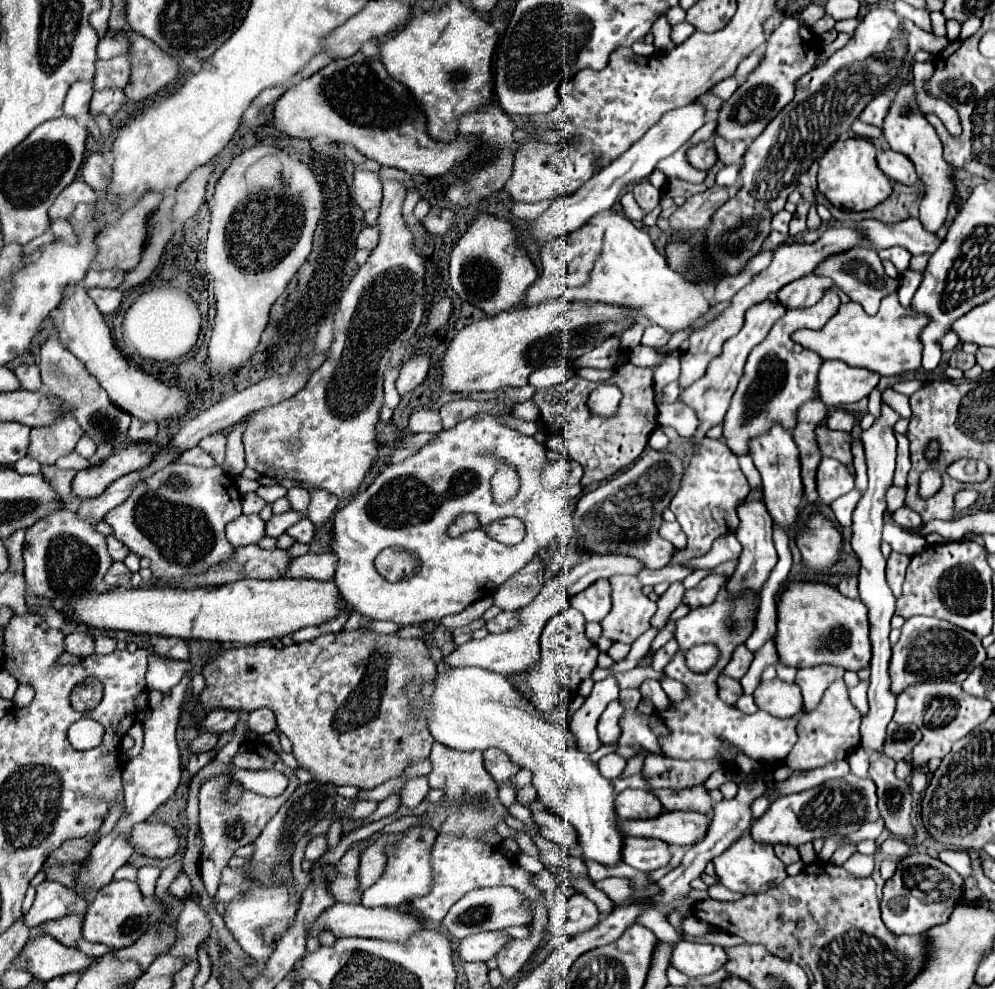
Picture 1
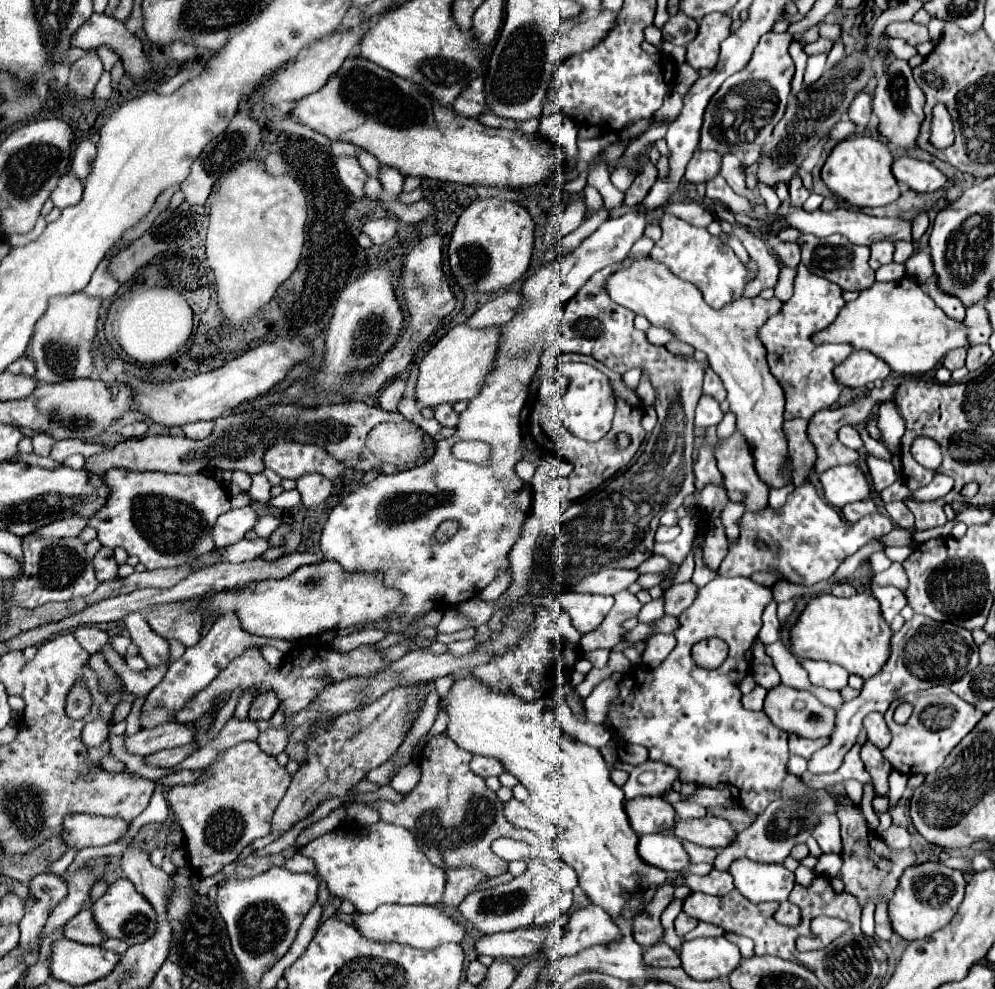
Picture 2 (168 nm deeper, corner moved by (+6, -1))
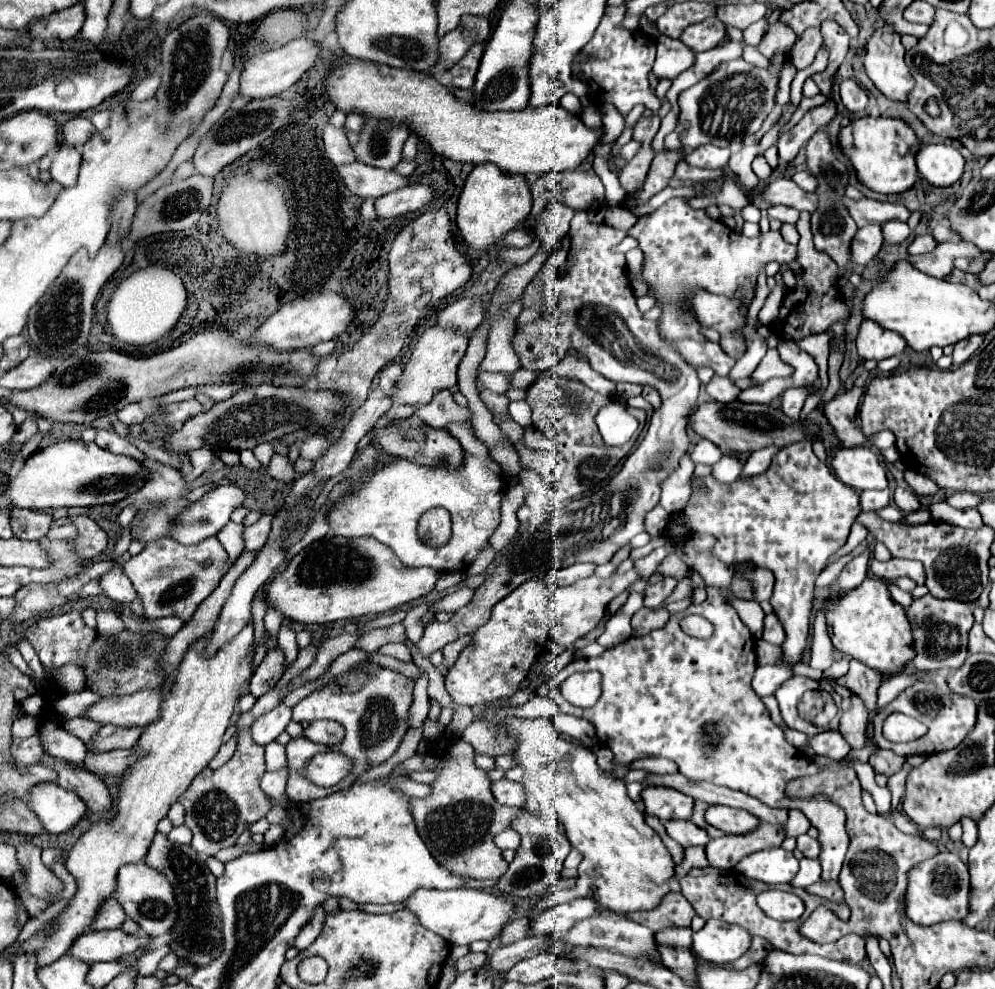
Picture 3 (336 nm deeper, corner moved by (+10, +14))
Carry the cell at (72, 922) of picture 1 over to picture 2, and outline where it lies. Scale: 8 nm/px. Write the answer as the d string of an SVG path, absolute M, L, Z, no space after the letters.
M81 910L77 916L73 916L73 920L69 920L69 924L63 926L63 934L65 938L73 940L73 942L81 942L81 944L101 944L105 940L105 936L97 930L91 910Z

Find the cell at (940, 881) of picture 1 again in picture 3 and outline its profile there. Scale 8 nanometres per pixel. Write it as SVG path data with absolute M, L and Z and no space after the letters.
M939 853L909 871L909 887L905 893L907 917L919 925L935 925L941 921L963 921L969 915L971 881L965 863L955 853Z

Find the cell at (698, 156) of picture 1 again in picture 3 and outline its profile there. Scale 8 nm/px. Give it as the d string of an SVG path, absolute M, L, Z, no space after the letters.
M701 145L693 151L687 153L685 161L693 167L703 167L703 169L723 169L731 157L729 149L721 149L715 145Z

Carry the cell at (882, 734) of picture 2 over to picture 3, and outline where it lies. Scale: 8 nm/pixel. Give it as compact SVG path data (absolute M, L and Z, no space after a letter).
M851 659L849 673L841 679L841 685L851 689L853 693L857 693L867 703L867 707L873 711L881 679L883 679L881 673L877 673L875 669L869 669L867 665L861 665L861 661Z

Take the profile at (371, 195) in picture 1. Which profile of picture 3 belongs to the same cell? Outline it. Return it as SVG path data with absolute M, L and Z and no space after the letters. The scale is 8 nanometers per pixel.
M325 125L325 129L323 129L323 143L325 143L325 155L327 155L327 159L331 163L343 165L343 163L355 161L353 149L351 149L343 129L333 127L333 125Z

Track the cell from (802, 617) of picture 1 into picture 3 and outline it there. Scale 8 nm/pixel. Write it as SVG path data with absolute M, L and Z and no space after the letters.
M867 577L857 589L845 593L841 599L833 599L827 605L827 621L831 631L831 641L837 649L859 659L861 663L877 669L883 675L893 675L915 657L911 623L905 609L895 603L887 587L877 577Z

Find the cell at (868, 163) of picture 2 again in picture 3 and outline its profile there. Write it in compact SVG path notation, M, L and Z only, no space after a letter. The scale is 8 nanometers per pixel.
M861 117L841 129L839 143L853 163L859 181L877 193L903 193L919 181L915 163L919 139L903 119Z

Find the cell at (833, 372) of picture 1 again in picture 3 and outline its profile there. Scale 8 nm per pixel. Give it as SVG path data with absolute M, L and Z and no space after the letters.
M863 321L857 335L857 351L861 359L881 361L893 355L901 355L905 347L905 339L899 333L889 333L875 321Z

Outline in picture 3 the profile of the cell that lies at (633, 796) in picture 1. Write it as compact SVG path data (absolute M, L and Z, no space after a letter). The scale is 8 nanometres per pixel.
M647 787L641 793L645 803L645 813L655 815L663 821L667 819L689 819L693 813L695 799L669 787Z

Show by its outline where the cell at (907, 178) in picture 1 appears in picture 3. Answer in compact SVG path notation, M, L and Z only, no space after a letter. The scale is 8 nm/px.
M921 145L917 151L917 167L921 179L935 187L949 187L965 173L965 157L951 145Z

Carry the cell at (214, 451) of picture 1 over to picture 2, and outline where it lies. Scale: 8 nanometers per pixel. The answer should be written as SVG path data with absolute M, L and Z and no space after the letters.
M193 422L193 424L185 424L183 426L183 432L187 438L193 438L193 440L205 440L207 436L211 436L213 432L213 422Z

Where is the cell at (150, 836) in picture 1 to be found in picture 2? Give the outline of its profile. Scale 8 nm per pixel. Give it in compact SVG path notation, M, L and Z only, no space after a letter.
M71 814L65 818L61 838L67 846L87 848L87 846L107 846L119 842L129 832L129 822L121 818Z

